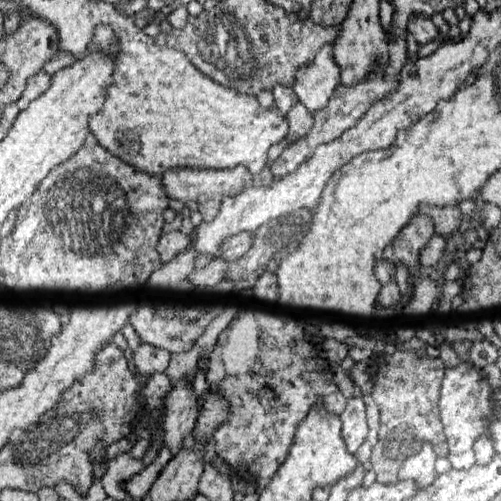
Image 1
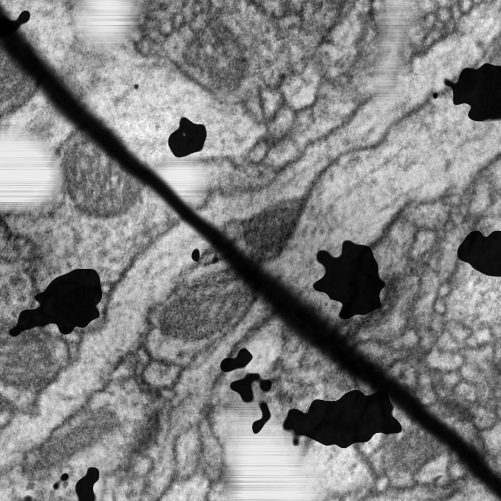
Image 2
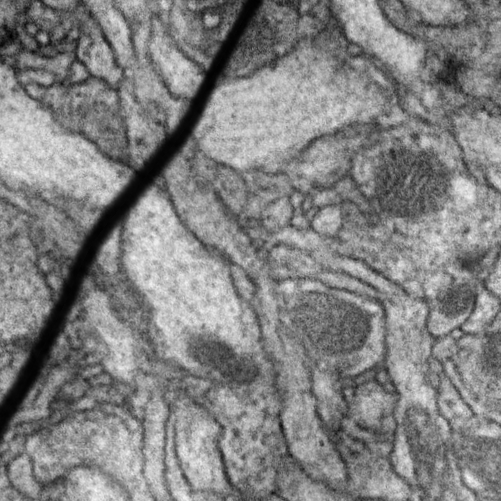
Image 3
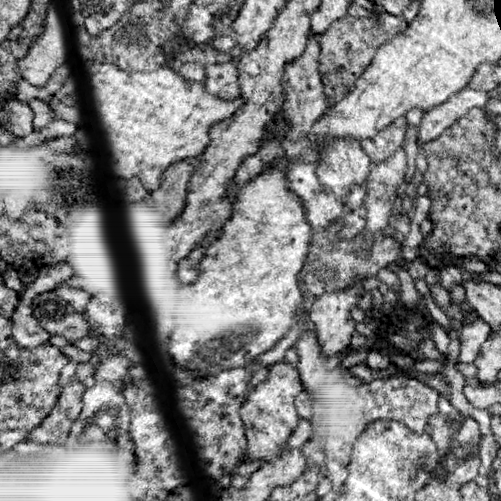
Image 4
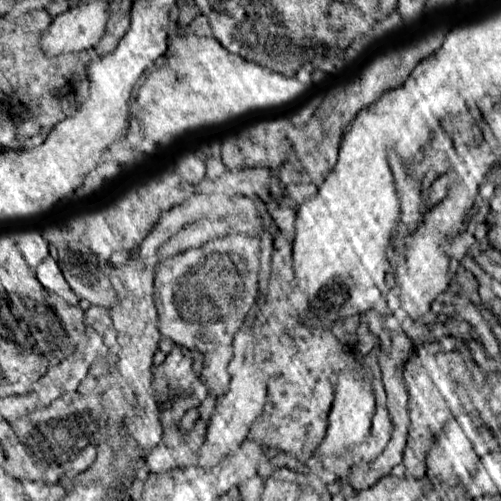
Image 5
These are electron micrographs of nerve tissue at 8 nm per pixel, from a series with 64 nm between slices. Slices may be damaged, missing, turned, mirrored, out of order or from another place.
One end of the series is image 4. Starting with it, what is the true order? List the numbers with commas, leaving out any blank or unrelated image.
4, 3, 5, 1, 2

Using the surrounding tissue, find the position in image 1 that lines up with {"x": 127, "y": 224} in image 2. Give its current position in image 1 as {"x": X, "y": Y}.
{"x": 115, "y": 265}

